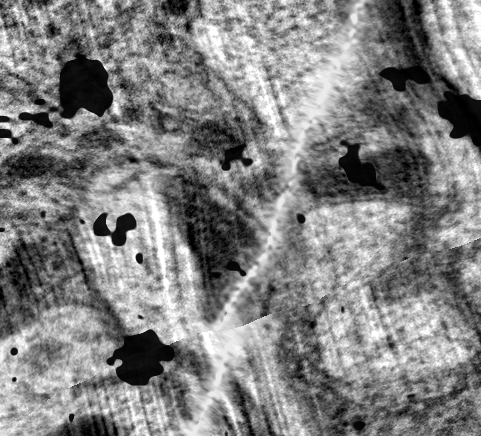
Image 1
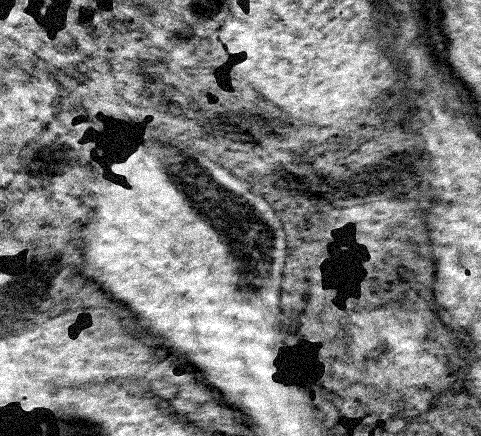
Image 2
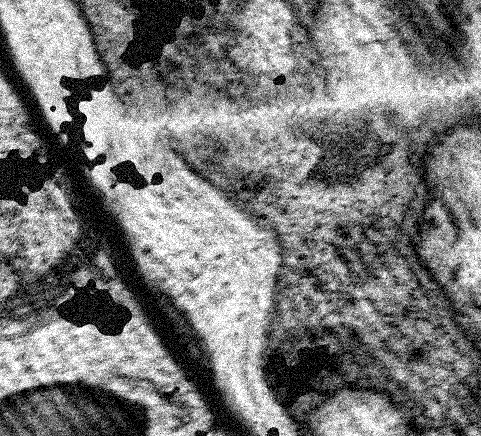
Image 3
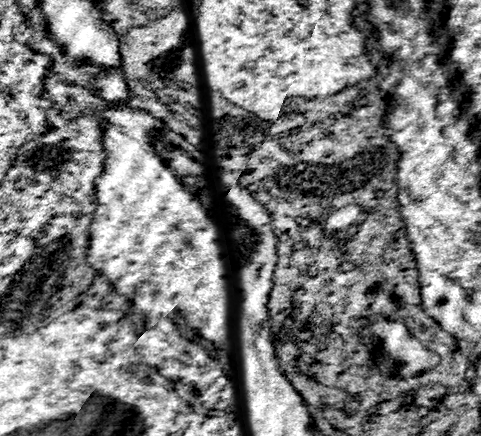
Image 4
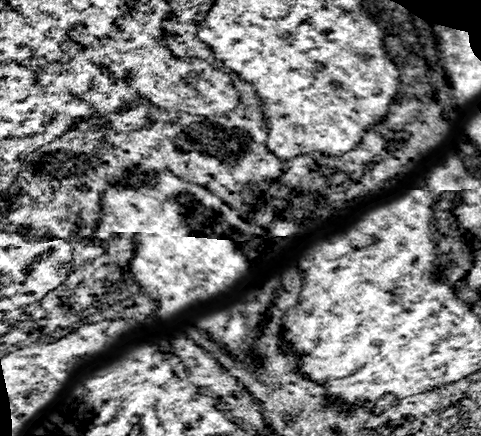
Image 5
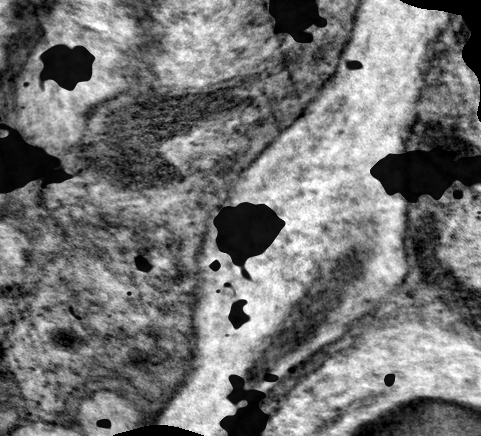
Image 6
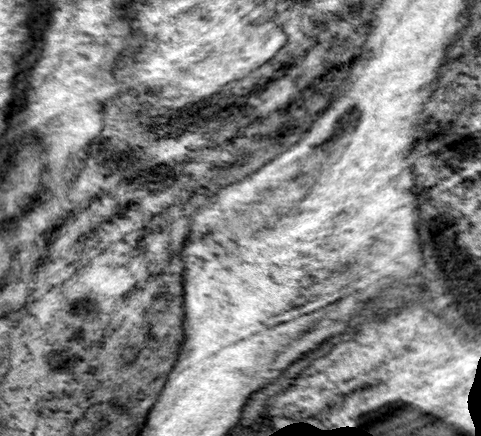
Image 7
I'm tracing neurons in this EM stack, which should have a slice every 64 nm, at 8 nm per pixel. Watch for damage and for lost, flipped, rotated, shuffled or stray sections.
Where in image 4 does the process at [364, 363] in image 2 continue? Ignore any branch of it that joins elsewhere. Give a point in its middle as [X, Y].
[403, 348]

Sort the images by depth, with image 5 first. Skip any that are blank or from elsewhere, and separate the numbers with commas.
5, 1, 2, 4, 7, 6, 3

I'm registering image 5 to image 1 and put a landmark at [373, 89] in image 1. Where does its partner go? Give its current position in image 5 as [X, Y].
[385, 112]

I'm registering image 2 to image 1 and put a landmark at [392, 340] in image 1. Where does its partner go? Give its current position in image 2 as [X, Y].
[377, 353]

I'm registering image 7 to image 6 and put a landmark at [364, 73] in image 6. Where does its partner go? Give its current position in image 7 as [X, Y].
[377, 79]

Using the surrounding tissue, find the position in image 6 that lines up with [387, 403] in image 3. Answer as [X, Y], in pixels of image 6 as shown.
[88, 390]

